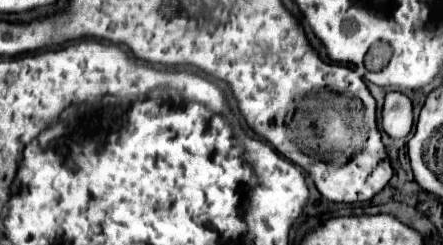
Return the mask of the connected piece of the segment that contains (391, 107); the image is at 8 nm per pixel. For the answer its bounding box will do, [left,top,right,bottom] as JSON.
[383,90,413,138]

